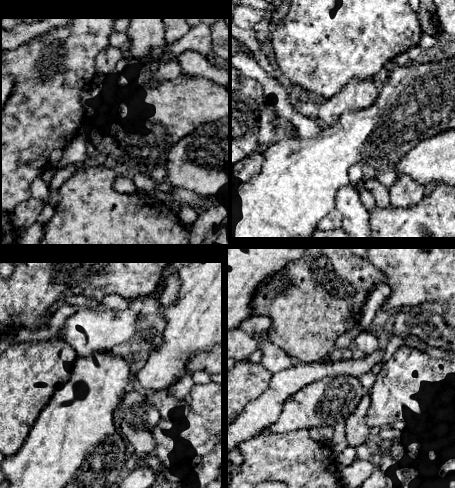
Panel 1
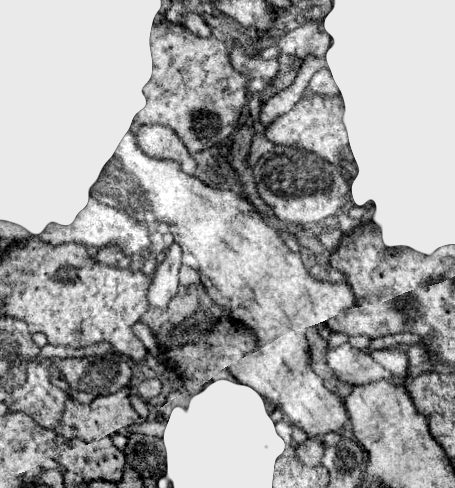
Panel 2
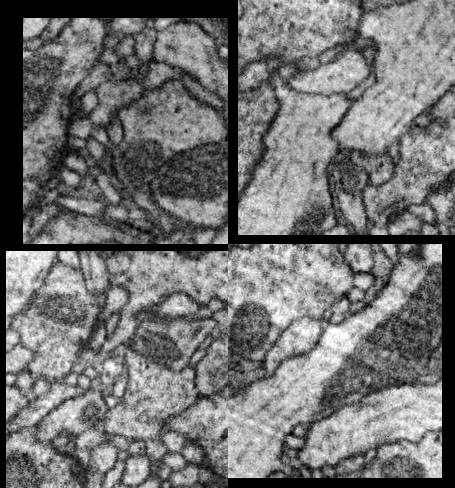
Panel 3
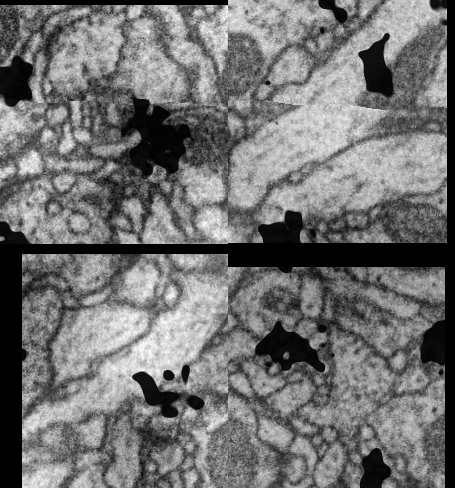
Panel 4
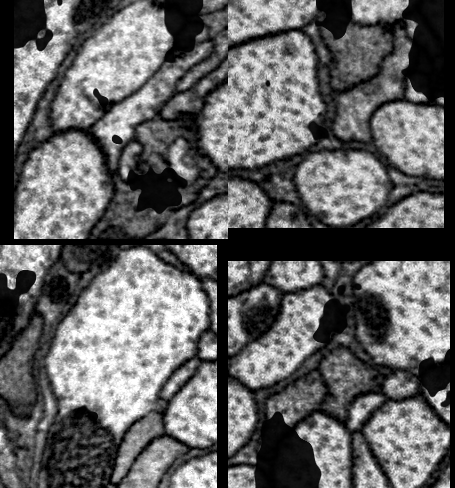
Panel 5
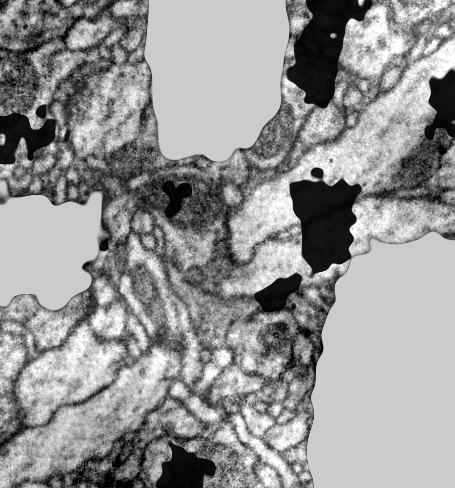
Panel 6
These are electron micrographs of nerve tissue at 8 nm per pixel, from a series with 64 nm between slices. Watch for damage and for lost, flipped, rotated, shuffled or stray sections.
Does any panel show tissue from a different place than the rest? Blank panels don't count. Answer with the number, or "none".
5

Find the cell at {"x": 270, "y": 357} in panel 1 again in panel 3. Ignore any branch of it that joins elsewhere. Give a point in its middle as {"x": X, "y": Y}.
{"x": 24, "y": 383}

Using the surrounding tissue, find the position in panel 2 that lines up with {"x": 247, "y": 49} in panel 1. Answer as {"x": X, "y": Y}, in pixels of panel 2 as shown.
{"x": 270, "y": 101}

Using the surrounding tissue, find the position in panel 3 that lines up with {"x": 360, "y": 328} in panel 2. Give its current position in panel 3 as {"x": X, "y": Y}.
{"x": 323, "y": 43}

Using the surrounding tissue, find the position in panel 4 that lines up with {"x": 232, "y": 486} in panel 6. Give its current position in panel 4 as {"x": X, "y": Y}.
{"x": 241, "y": 448}

